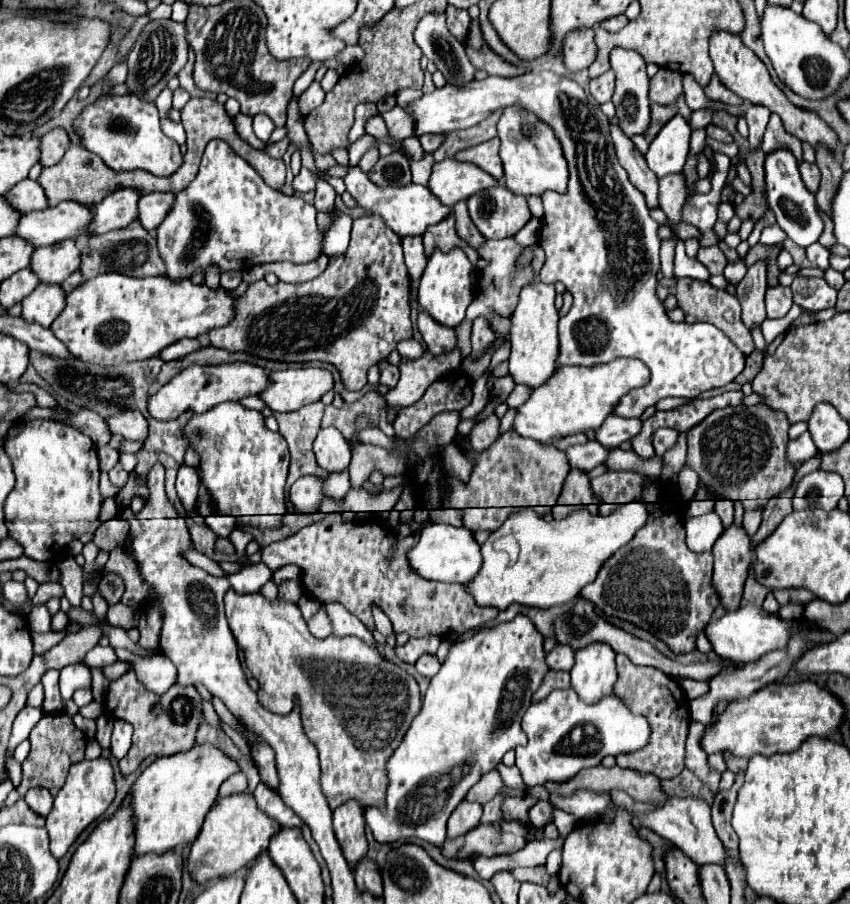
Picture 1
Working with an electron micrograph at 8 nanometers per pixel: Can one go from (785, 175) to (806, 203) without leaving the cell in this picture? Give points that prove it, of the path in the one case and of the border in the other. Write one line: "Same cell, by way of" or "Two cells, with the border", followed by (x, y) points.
Same cell, by way of (797, 196), (808, 199)

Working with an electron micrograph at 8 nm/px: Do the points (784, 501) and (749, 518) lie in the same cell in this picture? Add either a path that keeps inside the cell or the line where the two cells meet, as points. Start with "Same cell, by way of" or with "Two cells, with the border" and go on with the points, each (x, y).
Two cells, with the border (751, 538), (760, 529), (760, 524), (762, 524), (762, 512), (764, 512), (763, 509)

